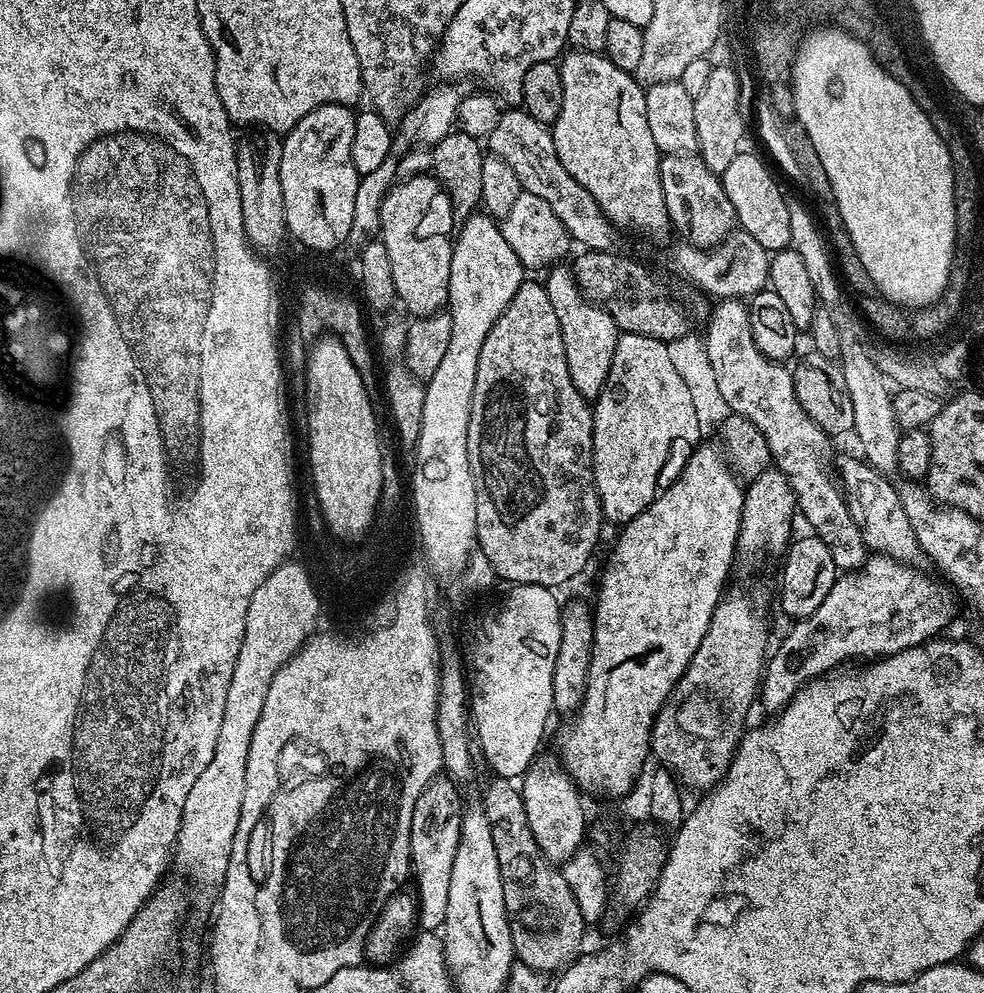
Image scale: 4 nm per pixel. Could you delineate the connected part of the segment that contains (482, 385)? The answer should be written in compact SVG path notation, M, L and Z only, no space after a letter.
M525 279L524 285L518 290L518 294L514 294L514 298L510 298L510 302L506 306L506 310L498 318L498 322L494 322L494 326L490 330L490 334L486 334L486 342L482 342L482 354L478 354L478 374L474 378L474 394L472 395L472 409L470 410L470 422L468 423L468 453L470 454L470 466L472 467L472 477L476 480L476 542L479 551L486 557L492 566L493 573L497 577L500 576L504 580L509 580L509 585L533 584L534 586L542 586L543 588L559 589L559 584L564 584L567 580L572 580L584 567L588 564L588 559L592 556L592 547L596 544L596 539L600 536L600 524L602 525L602 513L600 511L600 495L596 489L596 479L594 478L594 470L592 469L592 447L594 446L594 430L592 429L592 413L593 405L584 399L582 394L578 394L578 390L574 386L574 382L570 378L570 366L566 364L566 346L562 338L562 326L558 326L558 314L554 310L554 306L550 306L550 294L545 290L543 283L538 279Z

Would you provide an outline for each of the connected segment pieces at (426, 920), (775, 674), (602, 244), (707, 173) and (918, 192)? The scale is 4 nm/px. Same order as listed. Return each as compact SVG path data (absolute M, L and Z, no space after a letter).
M437 778L425 788L414 806L414 818L410 826L411 871L416 876L415 895L418 897L418 924L424 930L436 930L446 918L446 898L450 898L450 873L454 854L461 836L461 818L464 801L451 779Z
M872 554L855 572L837 575L822 606L818 606L818 610L814 610L814 614L805 620L795 621L791 625L793 628L785 634L784 641L777 648L775 645L774 651L767 657L758 693L759 707L764 707L768 714L775 714L782 711L809 680L818 680L843 669L849 662L871 662L939 637L943 633L940 631L951 622L956 608L952 605L951 594L938 581L931 580L920 571L924 570L889 556Z
M501 111L498 126L486 137L486 148L491 155L502 158L518 174L521 189L538 194L542 202L550 202L550 210L558 214L562 226L566 226L569 237L588 250L608 250L613 247L614 224L605 215L598 202L562 166L552 141L549 125L538 122L526 111Z
M670 152L660 157L660 177L666 198L669 225L681 232L687 243L695 248L713 248L731 236L737 227L734 205L726 198L724 181L706 166L698 154Z
M826 26L828 28L816 28L812 33L809 34L808 37L805 38L804 41L799 41L798 47L795 49L794 59L791 62L791 95L792 102L791 107L794 111L794 116L796 120L800 122L802 127L805 128L806 134L809 135L810 140L814 144L814 150L817 151L818 158L821 159L822 162L822 170L826 172L826 176L829 179L830 186L832 187L831 199L836 202L836 208L840 211L840 220L844 223L843 230L846 233L847 238L850 242L853 243L854 250L857 251L858 258L862 260L862 266L865 267L865 270L868 271L868 276L873 285L880 287L880 296L883 299L888 300L890 303L899 306L904 310L915 310L922 309L927 307L930 304L936 303L936 300L939 299L941 294L947 288L948 277L951 274L951 266L952 259L956 250L956 228L955 228L955 192L954 192L954 174L952 173L952 154L950 148L944 144L942 138L939 137L938 131L934 130L934 126L931 124L931 120L928 117L928 114L924 113L921 106L918 106L918 102L914 100L912 97L912 89L909 86L903 85L902 82L898 82L894 77L891 77L890 74L887 73L886 69L883 68L876 61L875 57L870 53L867 44L863 42L863 40L859 40L858 38L851 36L850 33L845 32L841 27L835 26Z

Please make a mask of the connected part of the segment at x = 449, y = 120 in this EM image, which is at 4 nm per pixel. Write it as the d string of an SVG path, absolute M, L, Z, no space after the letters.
M440 82L437 85L437 88L430 92L425 91L420 99L409 107L405 116L398 121L398 127L392 137L392 155L386 158L386 162L382 162L382 166L378 166L378 170L373 170L371 174L361 176L358 195L354 198L353 237L372 238L379 233L382 202L398 179L396 174L397 158L405 156L417 142L424 146L434 146L439 140L449 136L457 127L462 92L459 92L456 89L459 87L452 82Z

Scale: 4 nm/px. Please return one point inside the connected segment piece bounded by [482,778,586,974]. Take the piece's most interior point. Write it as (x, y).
(546, 925)

